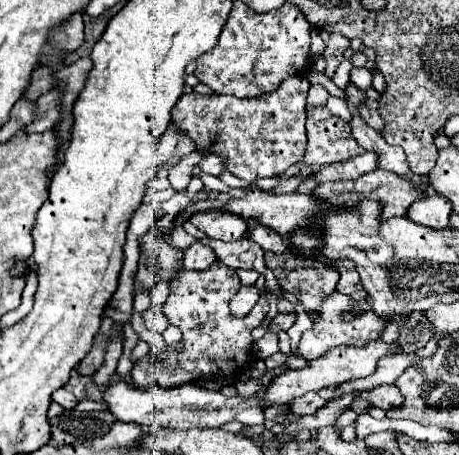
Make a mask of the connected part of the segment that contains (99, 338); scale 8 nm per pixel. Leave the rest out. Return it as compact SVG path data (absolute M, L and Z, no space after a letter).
M103 316L103 324L101 324L99 334L97 334L95 340L93 340L93 348L91 348L91 350L87 352L87 356L77 364L77 372L79 372L79 374L83 374L83 376L95 374L95 372L101 368L103 356L105 356L105 346L107 346L107 336L109 336L111 332L115 332L115 330L113 330L113 322Z

